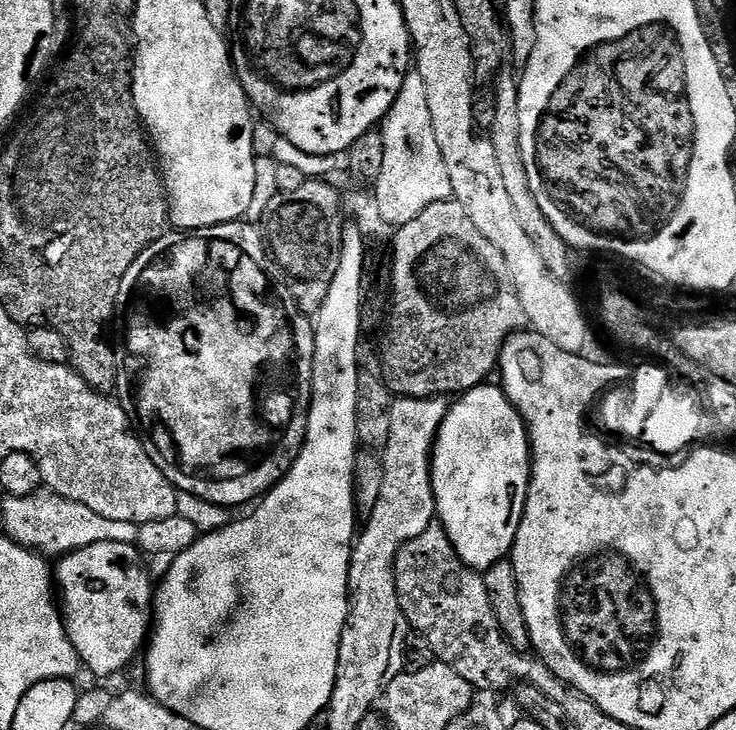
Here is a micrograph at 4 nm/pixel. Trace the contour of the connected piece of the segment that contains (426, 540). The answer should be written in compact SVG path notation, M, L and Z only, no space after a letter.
M440 526L426 529L401 546L396 555L396 589L406 624L424 636L427 651L460 674L465 685L473 684L484 692L504 692L508 687L509 691L521 682L539 685L541 661L535 655L518 652L504 637L483 575L463 564L452 572L440 568L440 564L452 564L457 558L447 534L440 536Z

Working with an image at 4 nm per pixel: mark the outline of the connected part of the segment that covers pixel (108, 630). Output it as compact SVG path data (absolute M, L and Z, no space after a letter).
M98 542L94 546L86 546L77 552L69 552L67 556L59 561L60 569L55 569L54 576L60 579L60 592L64 595L64 604L62 600L62 621L64 629L68 631L70 642L74 650L80 656L80 663L85 669L89 668L96 676L112 676L115 672L120 672L136 655L141 655L142 649L146 644L146 637L150 632L150 617L154 612L154 580L148 577L148 572L144 569L142 553L136 544L123 544L122 542Z

